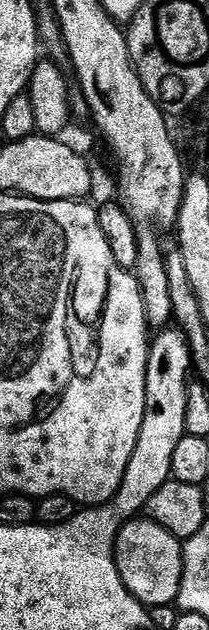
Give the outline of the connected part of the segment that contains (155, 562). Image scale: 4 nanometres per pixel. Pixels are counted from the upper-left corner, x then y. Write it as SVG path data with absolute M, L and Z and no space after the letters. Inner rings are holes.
M145 516L126 522L117 533L115 553L119 576L131 596L135 596L147 608L174 605L183 572L181 547L182 543L175 535Z

